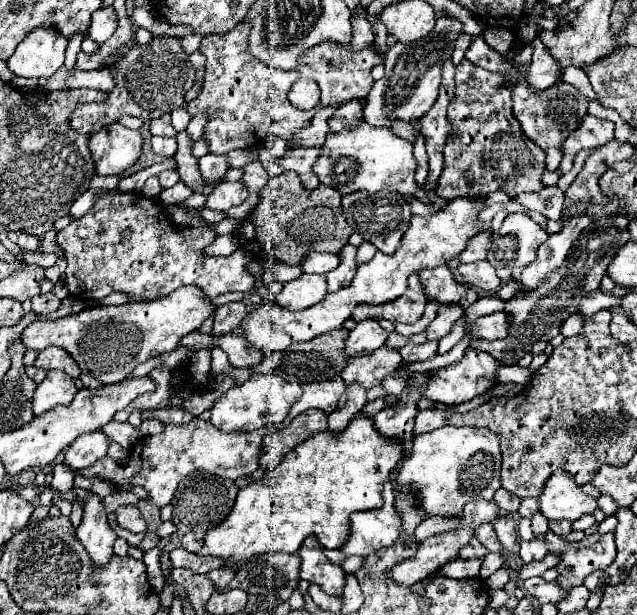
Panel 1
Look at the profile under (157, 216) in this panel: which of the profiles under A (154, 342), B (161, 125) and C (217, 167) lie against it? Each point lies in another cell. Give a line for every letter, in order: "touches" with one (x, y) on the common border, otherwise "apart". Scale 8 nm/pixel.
A: touches (174, 291)
B: apart
C: apart

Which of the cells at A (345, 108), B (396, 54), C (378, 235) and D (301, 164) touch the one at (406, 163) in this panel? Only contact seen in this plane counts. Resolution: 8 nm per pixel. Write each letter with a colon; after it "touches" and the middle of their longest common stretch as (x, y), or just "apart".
A: touches (346, 127)
B: touches (373, 125)
C: touches (374, 192)
D: touches (314, 164)

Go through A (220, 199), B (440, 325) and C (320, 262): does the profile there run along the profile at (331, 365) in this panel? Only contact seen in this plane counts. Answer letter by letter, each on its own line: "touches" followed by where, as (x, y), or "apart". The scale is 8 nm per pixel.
A: apart
B: apart
C: apart

